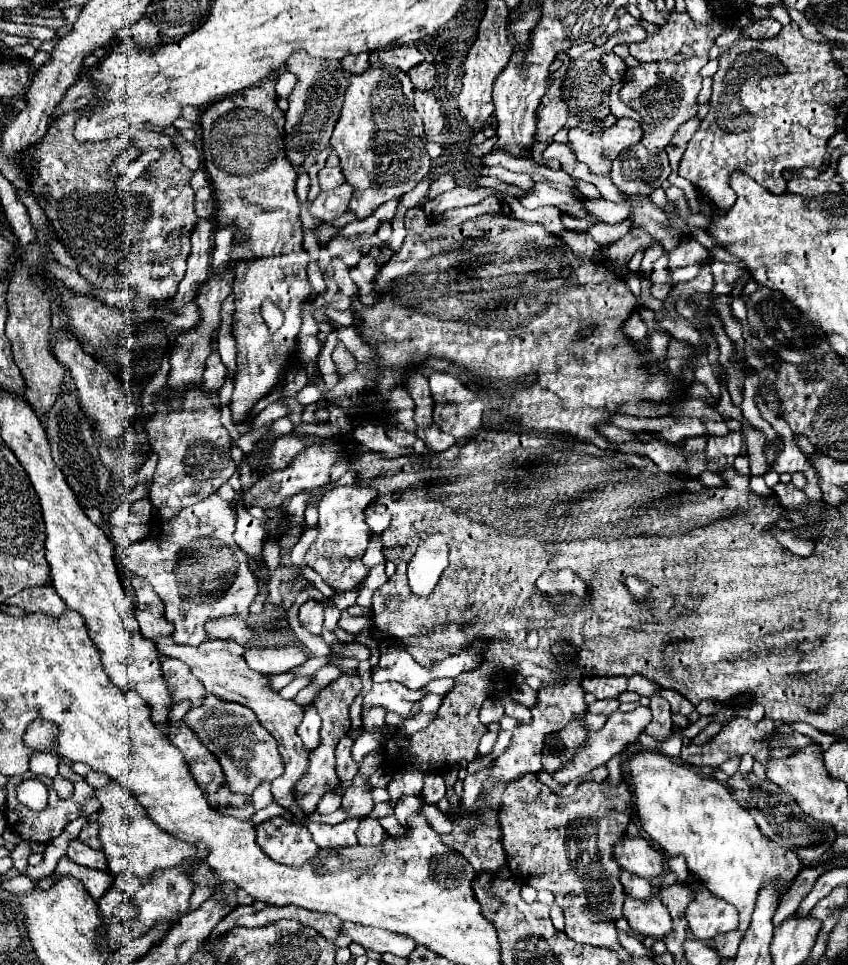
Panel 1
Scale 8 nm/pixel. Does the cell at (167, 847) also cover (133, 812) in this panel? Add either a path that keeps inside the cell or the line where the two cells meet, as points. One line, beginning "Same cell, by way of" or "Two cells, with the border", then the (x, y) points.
Same cell, by way of (154, 837)

